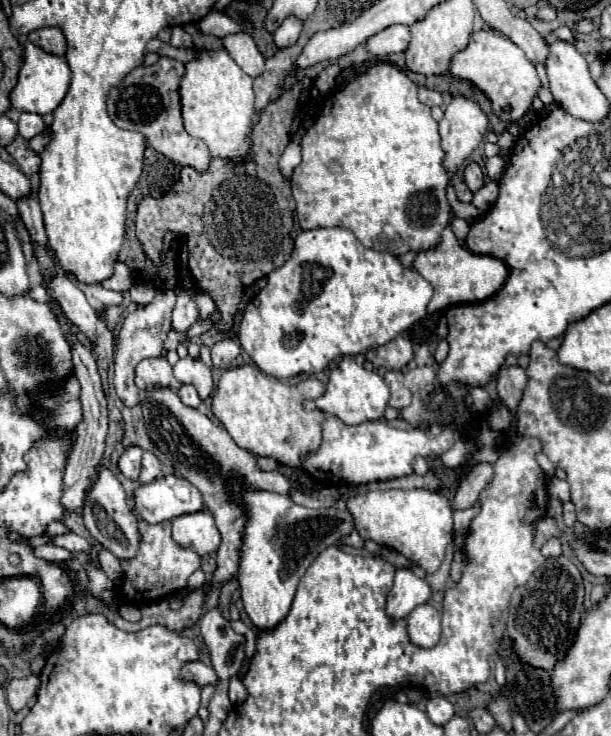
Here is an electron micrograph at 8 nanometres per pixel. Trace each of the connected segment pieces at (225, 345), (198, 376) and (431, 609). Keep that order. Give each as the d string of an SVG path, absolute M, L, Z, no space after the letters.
M231 338L219 340L219 342L211 348L211 360L213 360L213 366L215 366L215 368L221 368L221 370L229 368L231 362L239 356L239 352L241 352L239 346L237 346Z
M189 356L183 358L183 360L179 360L173 366L173 376L179 382L191 382L197 388L201 400L205 400L205 398L209 398L213 394L211 372L209 372L209 368L201 360L193 360Z
M431 604L417 606L407 616L409 640L419 648L433 648L441 636L441 612Z

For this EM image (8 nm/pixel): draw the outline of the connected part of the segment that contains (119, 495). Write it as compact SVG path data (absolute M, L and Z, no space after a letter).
M99 470L97 480L85 498L83 520L85 520L85 528L89 530L89 534L99 544L103 544L103 548L113 552L119 560L135 558L135 554L139 550L139 540L141 540L139 528L137 528L137 516L129 504L127 492L123 490L121 482L117 480L117 476L111 470Z

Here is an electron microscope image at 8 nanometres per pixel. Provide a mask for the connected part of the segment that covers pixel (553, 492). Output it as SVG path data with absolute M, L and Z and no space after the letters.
M551 478L549 480L549 496L559 498L561 502L567 502L569 500L569 484L565 480Z

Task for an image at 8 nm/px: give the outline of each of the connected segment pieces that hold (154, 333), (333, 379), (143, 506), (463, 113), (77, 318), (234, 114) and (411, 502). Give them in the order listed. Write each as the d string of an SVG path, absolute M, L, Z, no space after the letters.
M171 290L157 292L149 304L137 306L133 312L129 312L123 326L121 326L119 340L117 340L117 352L115 352L115 380L113 380L113 384L115 384L117 398L125 406L139 404L139 388L133 384L135 366L143 358L157 358L163 354L163 340L167 338L167 332L171 330L173 306L175 306L175 292L171 292Z
M345 356L341 362L333 366L325 394L317 400L307 400L303 406L305 410L321 410L325 414L333 414L345 424L361 424L383 418L387 402L389 402L389 386L385 384L385 380L377 372L367 370L359 366L353 358Z
M163 476L153 480L151 484L143 484L135 490L135 510L137 514L149 522L149 524L159 524L161 520L171 520L183 514L193 514L193 512L201 512L205 510L205 502L203 502L203 494L199 492L199 488L195 488L189 480L185 478L177 478L177 476Z
M453 96L443 120L439 122L441 142L447 154L445 168L449 174L463 166L465 158L479 146L485 132L488 132L488 126L487 116L475 100Z
M55 272L51 278L47 278L47 290L53 294L53 298L57 298L65 316L77 324L91 340L95 340L99 318L95 308L91 308L87 302L87 296L63 272Z
M227 50L203 52L197 60L185 66L185 76L181 80L181 106L185 130L201 138L213 158L225 158L229 162L239 162L247 156L251 148L251 122L255 116L255 96L253 78L245 74L237 62L227 54Z
M371 490L349 498L347 508L363 540L369 538L401 552L425 572L435 572L441 566L445 550L453 540L453 510L449 500L437 490Z

